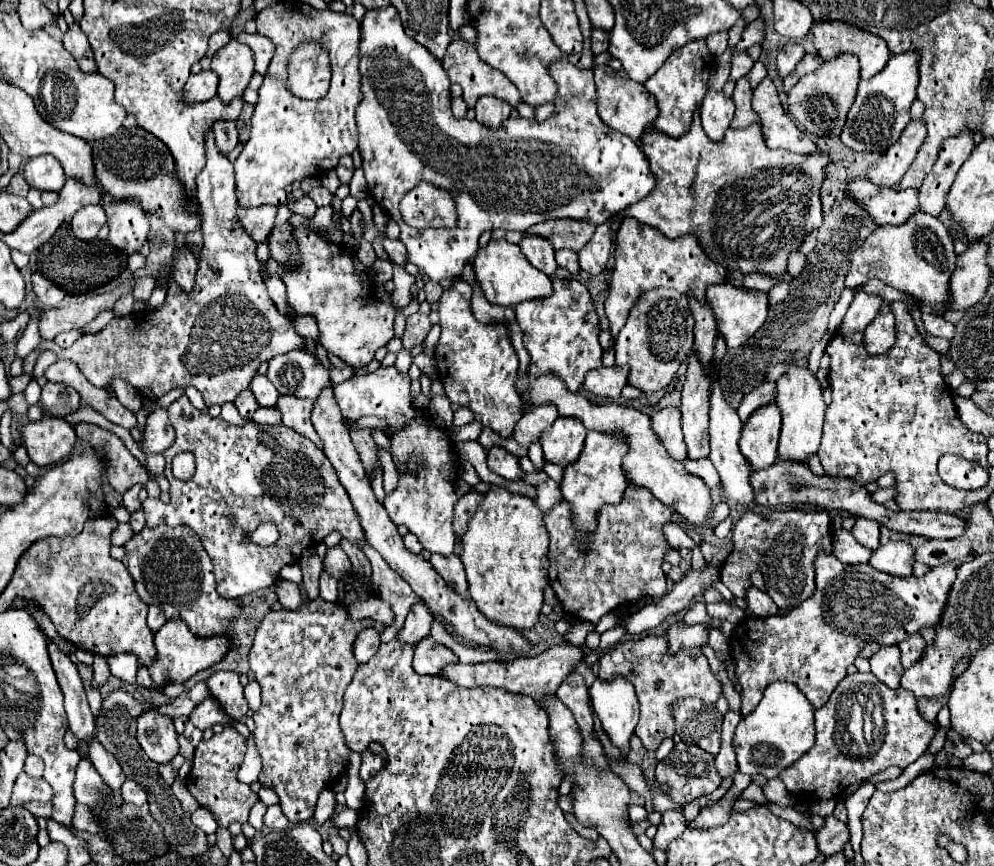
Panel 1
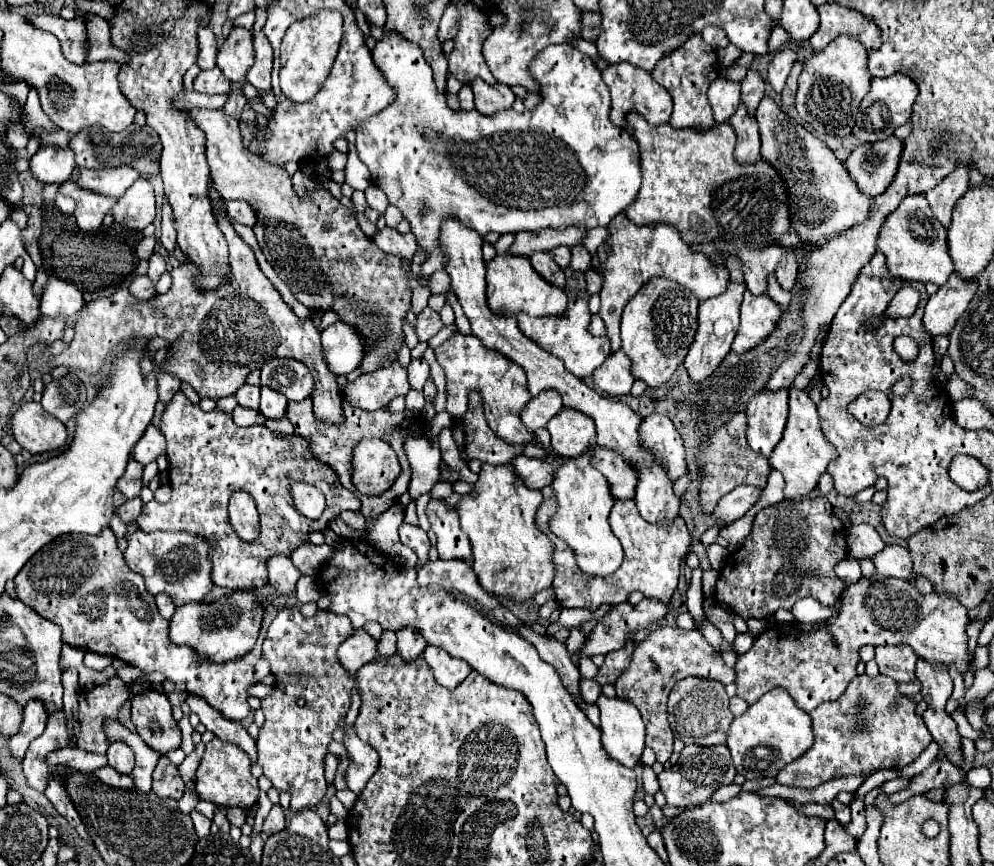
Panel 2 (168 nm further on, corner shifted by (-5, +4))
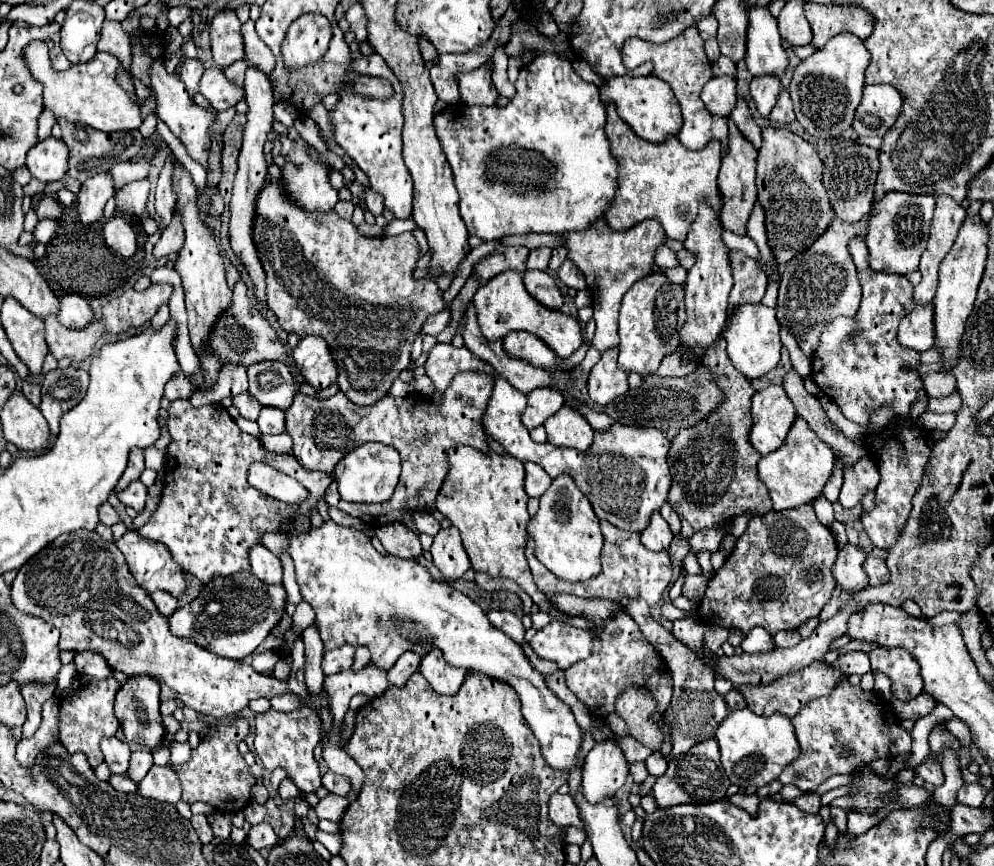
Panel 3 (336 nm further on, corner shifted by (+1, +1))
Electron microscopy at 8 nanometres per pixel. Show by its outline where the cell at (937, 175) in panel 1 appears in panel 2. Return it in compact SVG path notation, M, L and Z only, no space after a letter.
M959 164L953 174L949 174L939 186L935 186L933 190L929 190L925 194L933 214L945 228L949 228L949 224L951 224L951 210L953 210L955 202L961 196L965 196L967 184L969 184L969 172L965 170L965 166Z

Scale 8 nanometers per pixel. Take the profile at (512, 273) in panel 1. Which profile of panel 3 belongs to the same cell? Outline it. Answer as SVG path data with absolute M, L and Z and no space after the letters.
M505 271L489 279L483 287L477 289L473 297L473 305L479 317L481 333L489 341L503 339L509 331L529 331L541 337L559 357L565 357L565 359L573 351L577 351L583 343L583 331L581 331L579 321L575 317L563 315L561 311L551 311L551 309L543 309L543 305L537 305L537 301L529 297L523 285L523 277L517 271Z

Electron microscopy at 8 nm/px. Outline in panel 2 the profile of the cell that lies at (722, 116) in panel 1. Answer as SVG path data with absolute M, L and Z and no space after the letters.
M717 78L711 82L711 88L707 92L709 104L713 108L713 118L717 124L723 124L729 120L729 116L737 110L739 98L741 98L741 84L731 82L727 78Z

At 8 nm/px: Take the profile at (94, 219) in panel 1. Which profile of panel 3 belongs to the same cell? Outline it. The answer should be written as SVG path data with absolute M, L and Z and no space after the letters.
M99 173L87 179L77 193L77 215L83 225L91 225L103 217L105 203L115 195L109 173Z

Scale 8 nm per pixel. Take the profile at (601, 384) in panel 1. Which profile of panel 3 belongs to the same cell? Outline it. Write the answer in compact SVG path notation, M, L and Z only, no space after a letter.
M609 349L601 355L599 363L589 373L589 397L607 405L627 391L627 373L617 367L617 349Z

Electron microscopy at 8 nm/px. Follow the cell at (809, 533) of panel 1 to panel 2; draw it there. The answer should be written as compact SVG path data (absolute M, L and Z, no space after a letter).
M825 496L807 498L803 502L783 500L775 506L763 508L755 516L753 530L747 536L741 550L733 552L725 562L715 586L715 600L723 608L729 608L731 612L739 614L743 620L767 618L775 614L777 608L791 610L797 600L807 596L819 600L823 606L835 606L845 590L845 582L835 574L835 564L847 556L845 534L847 530L843 522L833 514L833 508Z

